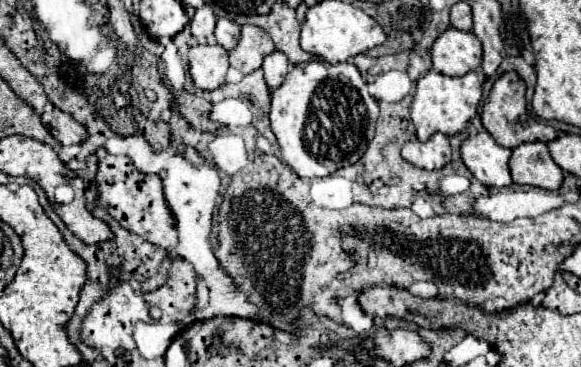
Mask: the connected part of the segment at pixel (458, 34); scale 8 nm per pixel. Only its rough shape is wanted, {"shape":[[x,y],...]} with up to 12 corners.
{"shape":[[447,28],[431,48],[433,70],[463,76],[479,68],[473,32]]}

